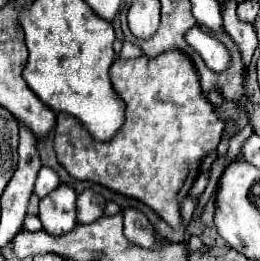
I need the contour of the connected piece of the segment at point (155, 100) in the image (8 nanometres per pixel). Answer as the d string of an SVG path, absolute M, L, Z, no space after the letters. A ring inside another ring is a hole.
M178 50L164 52L156 58L136 58L136 60L116 60L110 68L110 80L114 92L120 96L120 100L126 106L126 118L118 134L108 142L96 142L88 130L82 126L80 120L60 112L56 114L56 126L54 126L54 150L58 156L58 162L66 168L66 172L76 180L88 180L102 184L122 196L140 200L142 204L150 206L166 224L172 228L180 228L180 202L188 196L196 176L198 166L202 162L202 156L210 150L214 150L220 142L224 122L216 116L212 104L206 100L198 74L192 66L192 62ZM106 166L116 166L118 176L112 178L106 170Z

